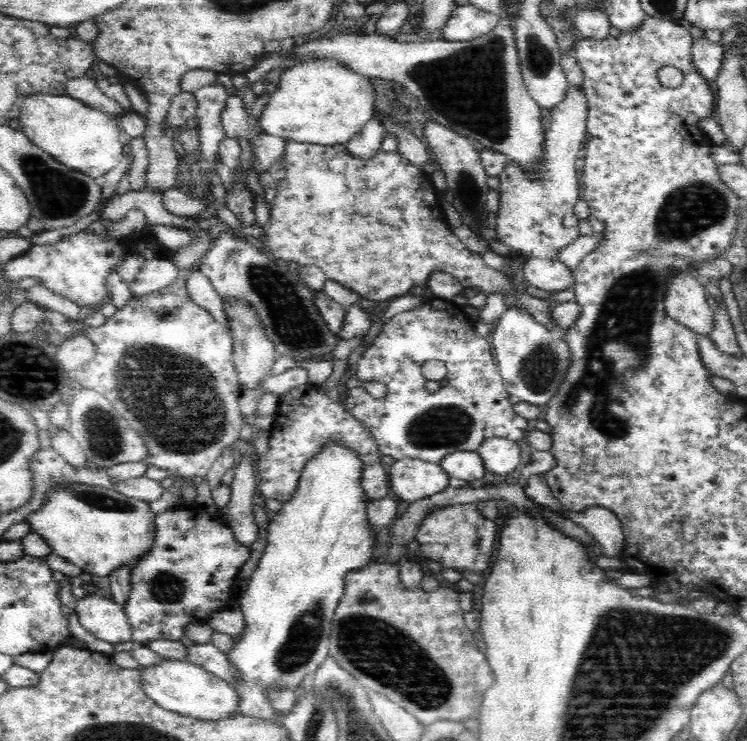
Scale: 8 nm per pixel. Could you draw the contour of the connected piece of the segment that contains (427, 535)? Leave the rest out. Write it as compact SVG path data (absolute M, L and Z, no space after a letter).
M475 503L452 504L432 510L422 520L414 538L419 542L422 554L430 561L440 562L443 568L456 569L461 576L488 568L497 541L494 520L484 518Z

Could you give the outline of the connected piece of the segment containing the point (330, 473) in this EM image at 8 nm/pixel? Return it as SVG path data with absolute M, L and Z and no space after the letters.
M332 438L322 441L317 453L305 464L296 490L282 503L282 510L271 518L265 550L247 589L237 599L246 627L242 635L237 637L237 644L230 652L226 652L228 661L238 671L236 682L232 682L232 686L242 699L239 714L276 720L276 716L283 713L271 706L267 690L276 685L286 689L299 689L304 676L313 675L329 655L333 616L347 584L344 578L370 564L376 544L376 536L370 529L366 512L371 499L366 497L360 485L363 471L363 460L346 443Z

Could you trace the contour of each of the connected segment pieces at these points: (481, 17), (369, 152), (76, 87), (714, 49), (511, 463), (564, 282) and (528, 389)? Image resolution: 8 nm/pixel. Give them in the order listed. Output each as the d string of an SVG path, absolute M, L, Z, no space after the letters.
M472 4L456 5L443 28L447 41L467 41L488 34L499 23L500 15L489 13Z
M376 117L369 120L364 129L346 143L346 150L353 158L372 159L381 151L381 144L387 133Z
M78 77L69 80L66 85L66 95L70 95L77 101L82 101L96 110L106 114L122 116L127 110L119 105L113 98L106 97L98 88L96 81L87 77Z
M704 36L693 39L691 55L692 62L699 73L707 78L708 82L715 82L725 55L722 45L719 42L712 42Z
M487 438L476 452L482 457L486 471L490 471L495 475L509 476L520 464L520 446L515 441L507 438Z
M529 258L523 260L522 279L536 288L556 292L570 288L573 272L558 258Z
M522 305L507 308L495 324L496 330L490 333L490 342L494 346L494 359L507 393L514 395L529 405L549 405L557 396L564 377L574 361L566 340L553 331L540 325Z

